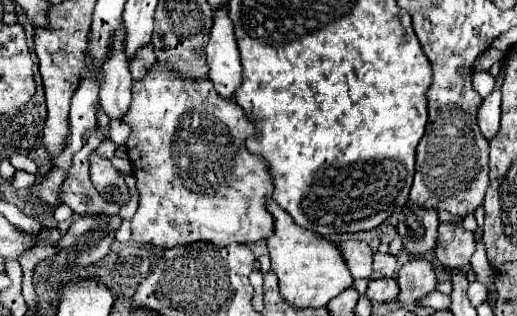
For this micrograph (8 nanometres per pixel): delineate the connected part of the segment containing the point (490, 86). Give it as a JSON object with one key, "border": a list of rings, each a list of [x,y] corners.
{"border":[[[489,71],[475,72],[472,77],[473,88],[482,98],[485,98],[492,93],[495,88],[495,83],[495,78]]]}

